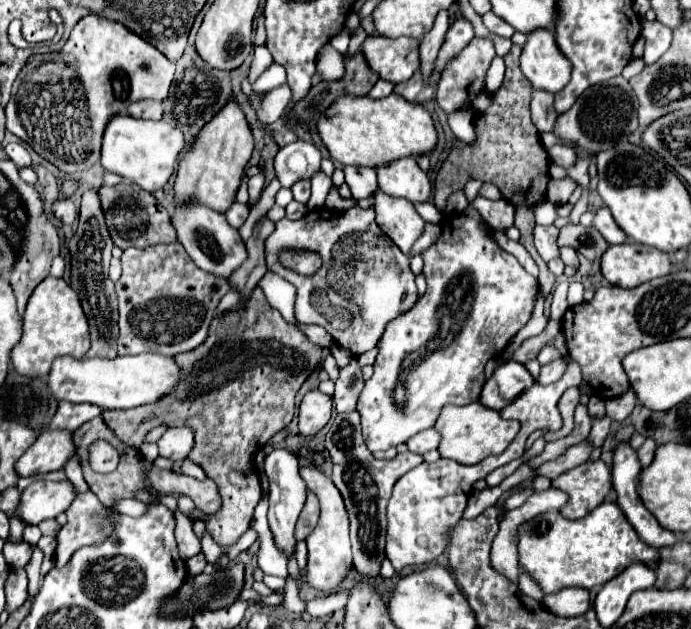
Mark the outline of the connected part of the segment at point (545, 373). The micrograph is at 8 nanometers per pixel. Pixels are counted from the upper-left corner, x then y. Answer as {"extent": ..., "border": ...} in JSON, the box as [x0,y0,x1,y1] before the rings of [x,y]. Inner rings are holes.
{"extent":[536,358,566,386],"border":[[[558,358],[558,360],[554,360],[554,362],[546,364],[546,366],[542,366],[540,376],[536,378],[536,382],[542,384],[542,386],[552,384],[552,382],[556,382],[556,380],[564,374],[564,368],[566,368],[566,360],[564,360],[564,358]]]}

